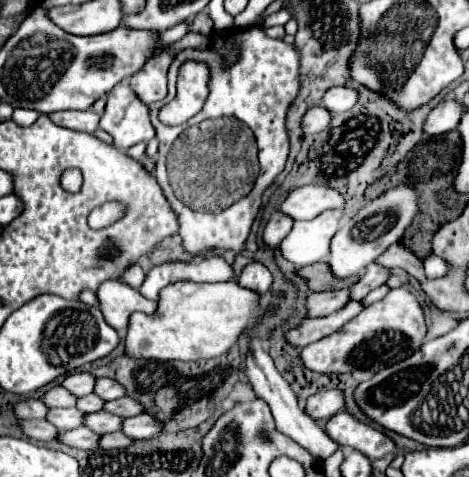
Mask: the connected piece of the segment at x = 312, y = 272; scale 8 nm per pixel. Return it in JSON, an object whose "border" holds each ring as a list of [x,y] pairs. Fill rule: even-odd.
{"border":[[[318,262],[318,264],[304,266],[304,268],[300,268],[296,274],[306,280],[308,288],[310,288],[312,292],[350,288],[354,282],[358,282],[358,276],[354,276],[354,278],[344,278],[344,280],[334,278],[334,276],[330,274],[330,268],[326,266],[326,262]]]}

